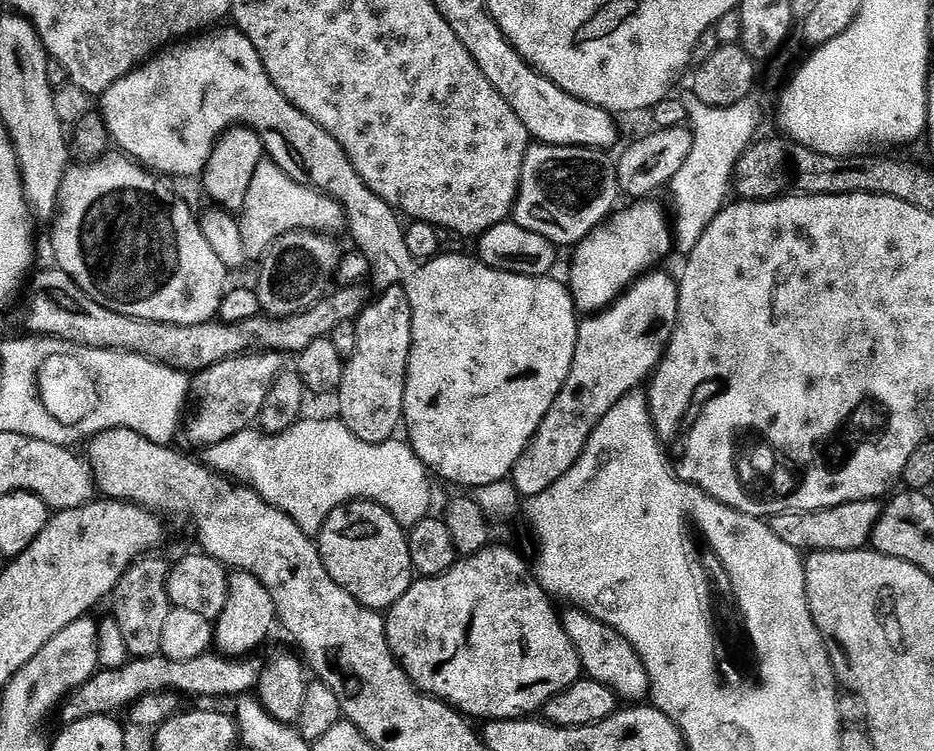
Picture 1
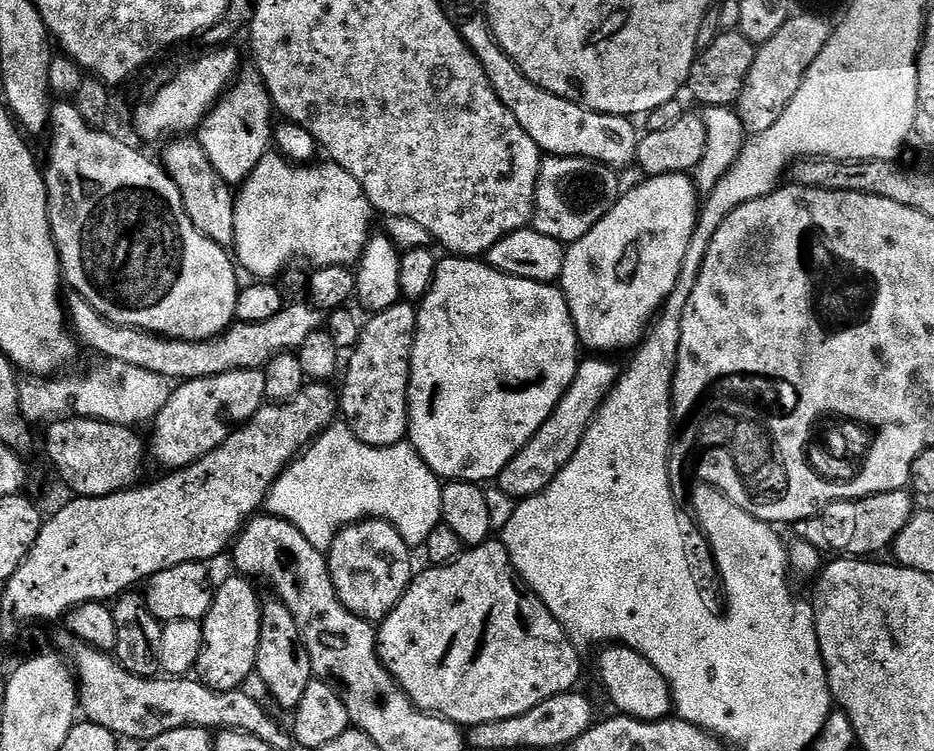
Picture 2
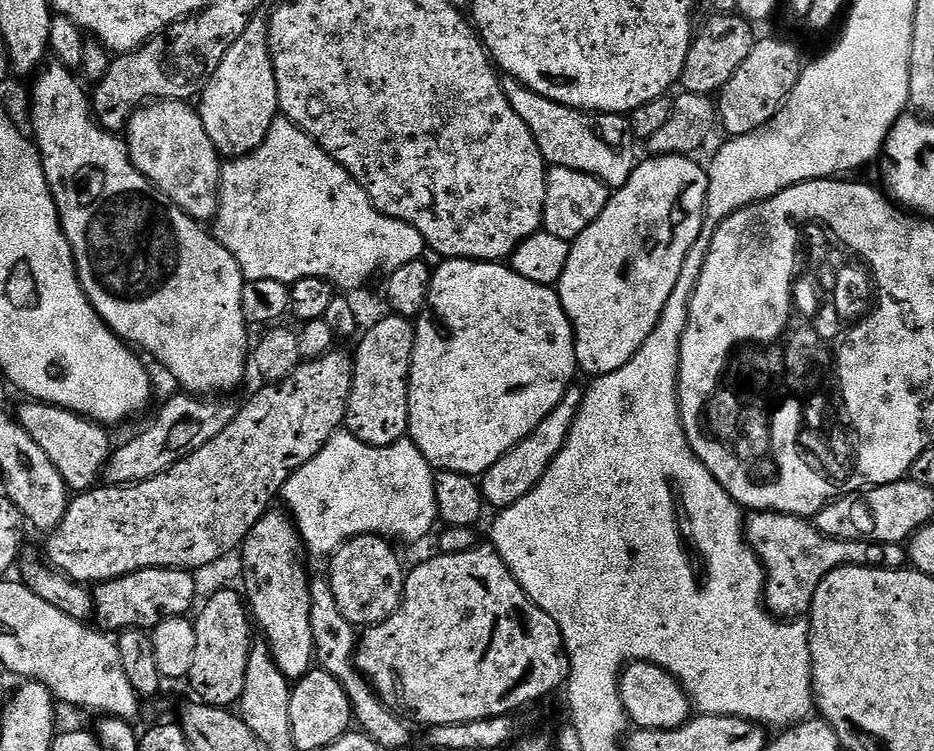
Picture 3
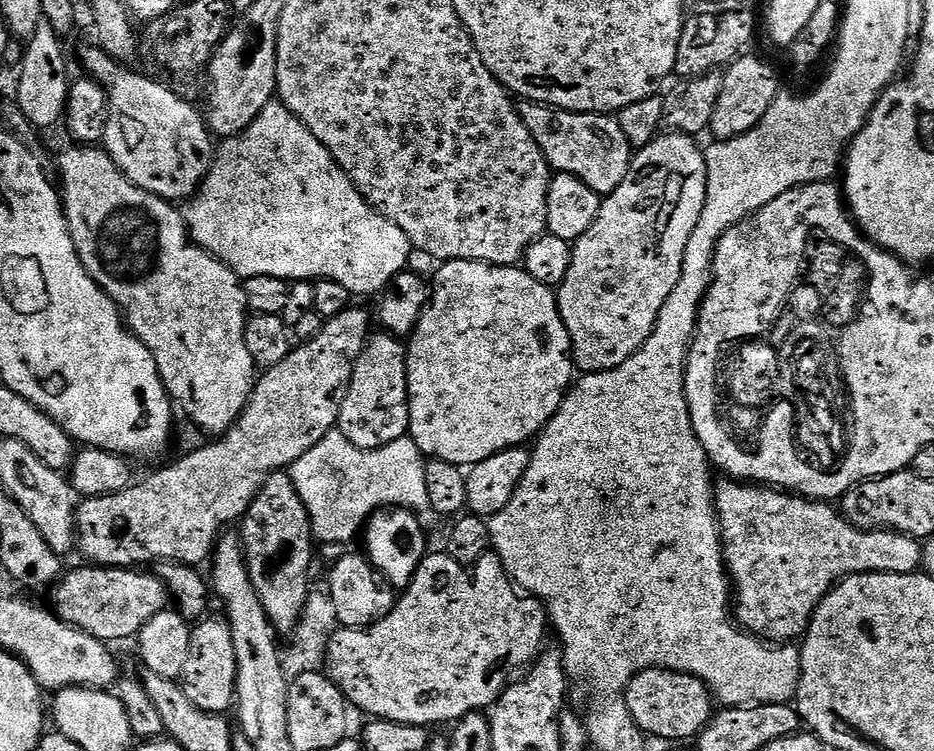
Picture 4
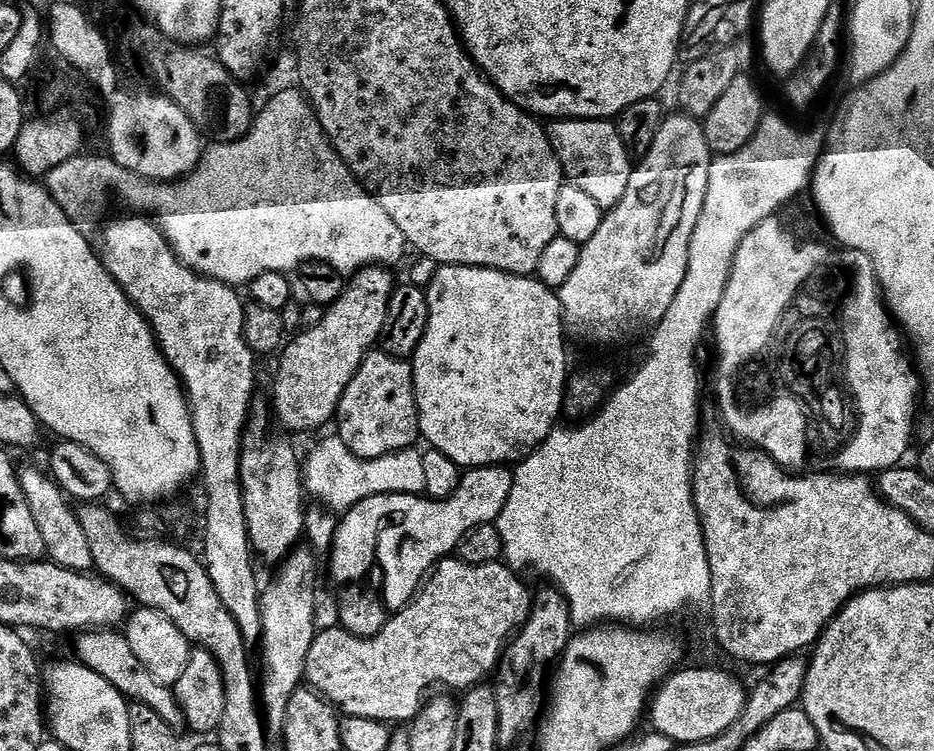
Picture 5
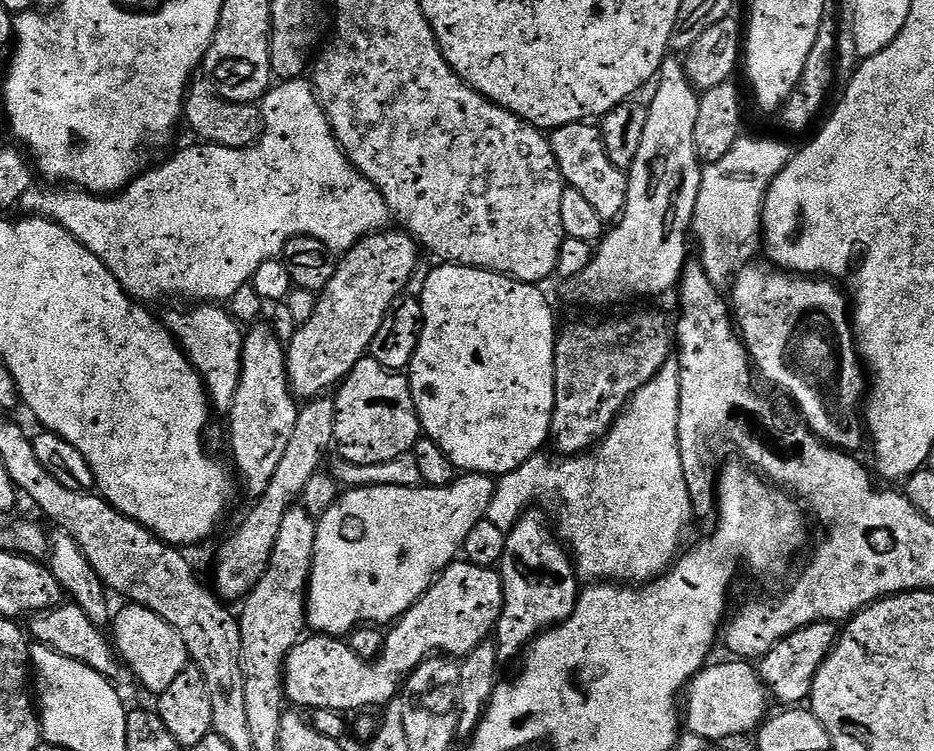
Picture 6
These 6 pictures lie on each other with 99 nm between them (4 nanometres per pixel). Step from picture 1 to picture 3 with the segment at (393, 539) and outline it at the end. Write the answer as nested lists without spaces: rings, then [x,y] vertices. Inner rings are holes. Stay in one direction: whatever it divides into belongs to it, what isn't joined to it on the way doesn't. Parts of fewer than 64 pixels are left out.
[[[356,536],[332,553],[332,565],[328,568],[326,579],[332,587],[334,602],[338,602],[338,610],[342,610],[342,618],[346,618],[346,622],[354,626],[381,624],[404,603],[406,568],[400,565],[391,546],[383,536]]]

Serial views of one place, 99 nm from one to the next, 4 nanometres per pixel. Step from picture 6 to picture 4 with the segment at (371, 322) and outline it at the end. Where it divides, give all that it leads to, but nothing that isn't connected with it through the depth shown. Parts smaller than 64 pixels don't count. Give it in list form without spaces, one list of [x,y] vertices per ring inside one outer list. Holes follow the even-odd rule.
[[[350,306],[342,314],[338,314],[334,318],[325,320],[324,329],[314,338],[297,343],[292,349],[292,353],[282,362],[278,362],[278,366],[267,369],[257,379],[255,388],[252,389],[252,396],[248,399],[248,405],[244,407],[244,413],[236,420],[236,424],[225,432],[223,436],[213,439],[212,444],[208,444],[205,448],[196,448],[189,456],[184,456],[181,460],[173,462],[169,468],[164,468],[161,472],[156,472],[153,476],[148,476],[144,481],[133,483],[131,488],[115,492],[112,496],[93,496],[85,499],[76,510],[76,534],[78,537],[79,551],[84,551],[85,561],[91,562],[96,566],[105,568],[130,568],[133,566],[148,566],[151,560],[155,562],[175,562],[178,564],[186,564],[189,566],[200,566],[200,563],[207,561],[209,557],[215,553],[216,543],[220,541],[220,537],[229,531],[228,528],[232,523],[243,521],[244,515],[248,512],[248,508],[254,502],[254,498],[262,490],[264,483],[270,479],[276,472],[283,472],[291,469],[294,462],[298,462],[298,458],[302,458],[302,454],[306,454],[306,450],[310,450],[314,446],[318,446],[318,442],[322,442],[322,438],[328,432],[333,431],[337,427],[340,419],[340,407],[348,393],[348,387],[352,381],[354,374],[354,366],[358,362],[358,358],[362,354],[362,350],[368,344],[370,339],[370,331],[368,332],[368,316],[362,309],[357,306]]]

